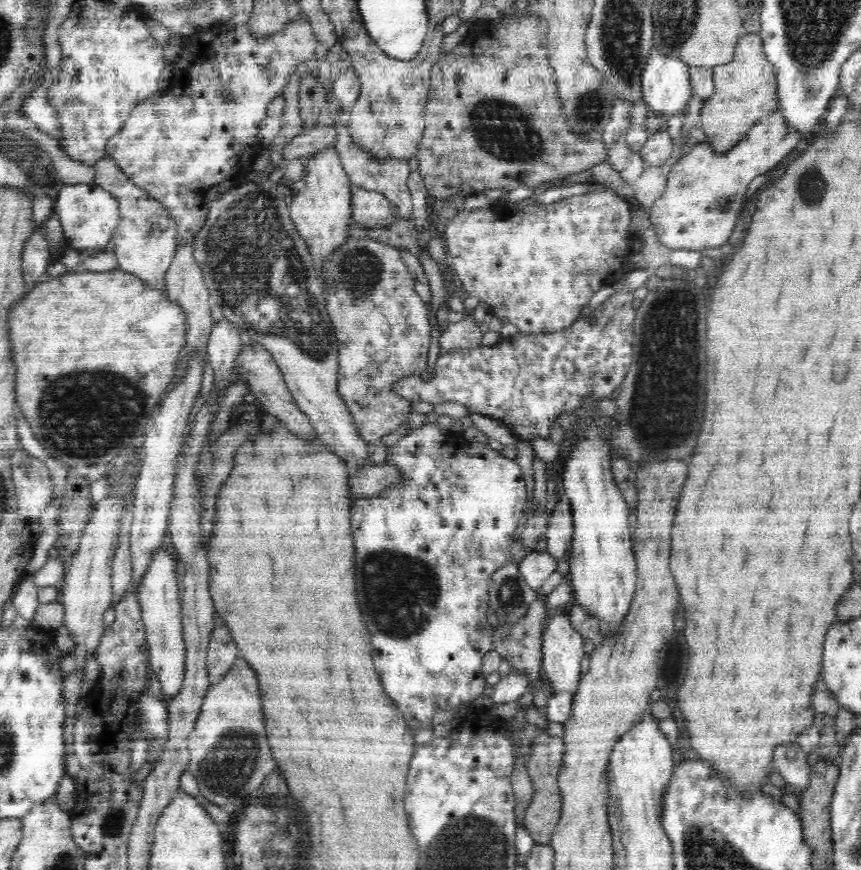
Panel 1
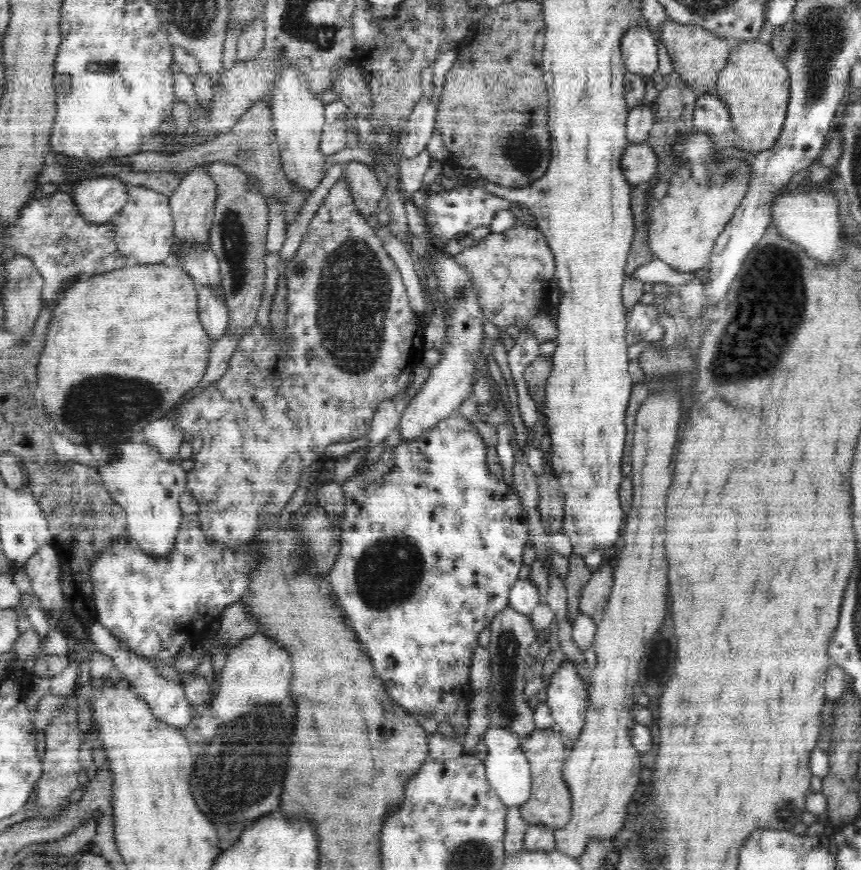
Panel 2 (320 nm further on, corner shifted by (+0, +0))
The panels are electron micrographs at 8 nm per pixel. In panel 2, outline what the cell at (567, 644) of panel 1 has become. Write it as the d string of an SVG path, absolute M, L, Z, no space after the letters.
M565 659L546 687L546 704L552 710L554 729L574 740L586 724L589 699L585 682L573 662Z

